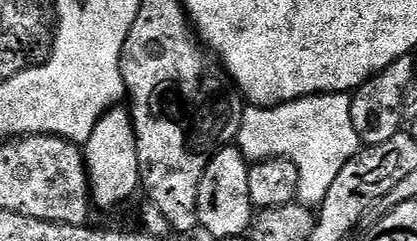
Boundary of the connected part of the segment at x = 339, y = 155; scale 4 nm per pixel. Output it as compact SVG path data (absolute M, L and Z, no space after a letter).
M324 92L322 96L302 96L274 106L251 106L239 124L237 146L248 161L272 158L292 160L299 171L298 203L322 204L333 178L341 166L361 147L357 130L353 130L351 96L341 92Z

